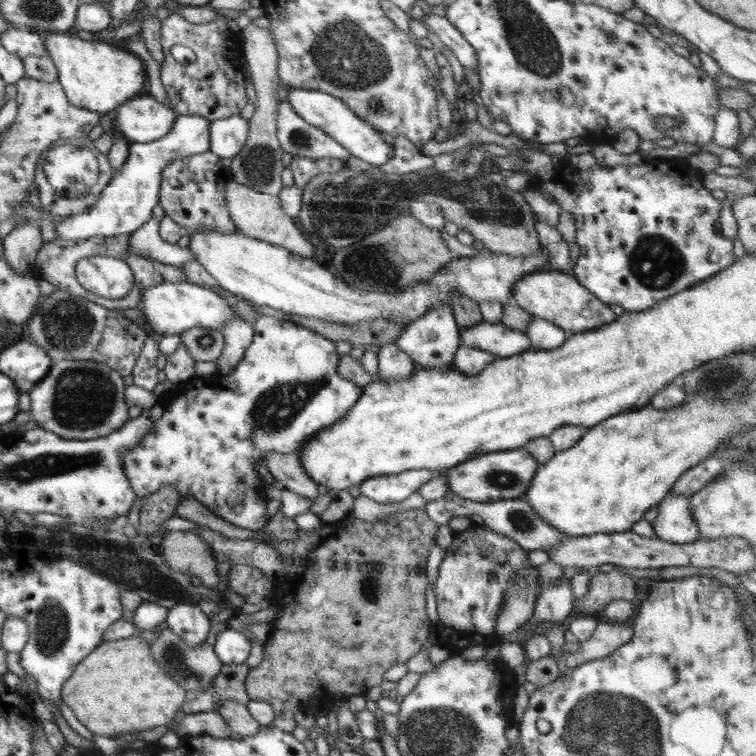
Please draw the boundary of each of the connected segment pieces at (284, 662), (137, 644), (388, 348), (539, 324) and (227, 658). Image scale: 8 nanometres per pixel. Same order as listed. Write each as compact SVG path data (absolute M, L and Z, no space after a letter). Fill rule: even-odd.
M408 509L400 513L394 513L383 517L375 522L362 521L351 514L343 520L324 523L321 520L321 526L317 531L305 531L297 527L297 538L290 541L271 540L271 547L275 548L282 557L282 564L285 564L282 575L274 578L276 583L276 592L272 595L272 603L280 609L280 618L272 624L271 641L266 648L263 648L264 660L256 666L249 669L245 687L251 700L266 701L275 714L272 725L286 733L292 733L297 725L294 720L294 712L302 711L311 714L313 706L331 707L334 698L340 693L347 698L352 696L365 696L368 691L377 685L380 685L384 679L384 672L392 666L404 665L412 656L416 655L427 642L433 626L426 612L425 591L427 589L426 580L426 562L430 553L430 548L435 544L436 532L439 526L430 520L424 509Z
M132 635L122 640L104 642L74 668L72 676L61 688L61 700L69 706L82 725L91 733L94 732L93 735L116 737L116 735L154 729L154 726L159 727L162 724L168 726L185 702L187 691L161 669L152 659L150 646L142 637Z
M387 342L379 346L380 351L377 353L379 380L400 380L415 373L417 370L416 364L394 342Z
M534 317L525 330L530 339L532 350L549 351L562 346L569 333L563 328L552 324L552 322L540 317Z
M236 626L217 635L213 652L223 664L242 664L250 655L251 644L248 637L241 634Z

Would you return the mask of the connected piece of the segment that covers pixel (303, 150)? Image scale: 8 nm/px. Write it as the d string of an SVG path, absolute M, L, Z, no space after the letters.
M280 101L276 110L277 139L283 152L293 158L334 158L345 161L350 158L348 150L324 130L305 122L288 102Z

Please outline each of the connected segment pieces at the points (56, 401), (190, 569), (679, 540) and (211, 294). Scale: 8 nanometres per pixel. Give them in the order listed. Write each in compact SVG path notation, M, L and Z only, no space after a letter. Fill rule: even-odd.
M64 360L50 367L49 373L28 396L31 416L38 427L65 439L83 441L112 434L128 421L122 375L98 361Z
M192 530L188 531L170 531L162 545L160 545L160 554L169 564L171 569L197 576L202 581L202 585L208 588L220 586L219 576L216 573L217 560L213 557L213 550Z
M680 493L666 495L658 505L658 516L651 523L657 538L669 543L685 545L699 538L689 497Z
M163 282L158 286L147 287L139 302L142 314L152 330L166 335L180 334L194 327L210 327L220 329L237 312L218 293L206 287L188 282Z

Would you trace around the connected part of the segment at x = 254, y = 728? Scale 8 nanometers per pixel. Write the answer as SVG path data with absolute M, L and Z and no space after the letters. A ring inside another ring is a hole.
M237 700L224 701L215 711L226 720L232 738L254 736L263 727L251 716L247 705L239 703Z

